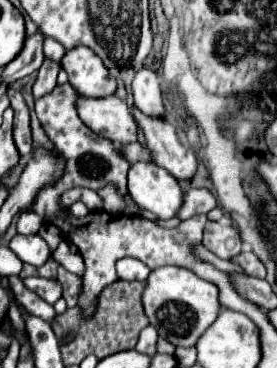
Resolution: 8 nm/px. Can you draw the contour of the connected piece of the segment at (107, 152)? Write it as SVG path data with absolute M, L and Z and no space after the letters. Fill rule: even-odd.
M70 82L56 86L48 96L42 96L40 100L36 100L36 114L38 120L46 132L46 136L52 140L54 148L52 152L60 158L64 158L64 174L44 186L32 204L32 212L36 212L44 222L54 222L60 212L64 212L64 206L60 204L60 198L66 190L82 186L82 188L90 188L90 190L102 190L104 186L114 186L118 190L118 194L126 196L128 194L128 170L130 170L130 162L124 158L124 154L108 140L102 138L98 134L94 134L78 116L76 112L76 102L78 102L80 94L72 88Z

